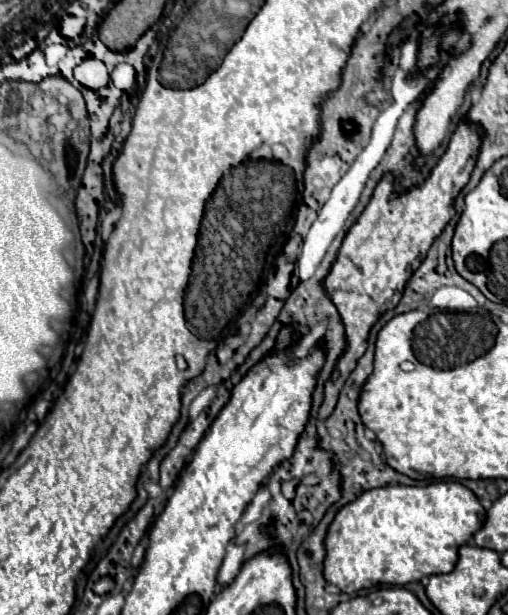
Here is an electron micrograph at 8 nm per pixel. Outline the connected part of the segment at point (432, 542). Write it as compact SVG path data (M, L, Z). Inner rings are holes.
M436 482L428 486L384 486L362 492L354 502L342 506L328 526L324 546L324 578L344 594L354 594L374 586L404 586L420 582L432 574L452 572L458 560L458 548L472 540L486 518L484 508L472 490L460 482Z

